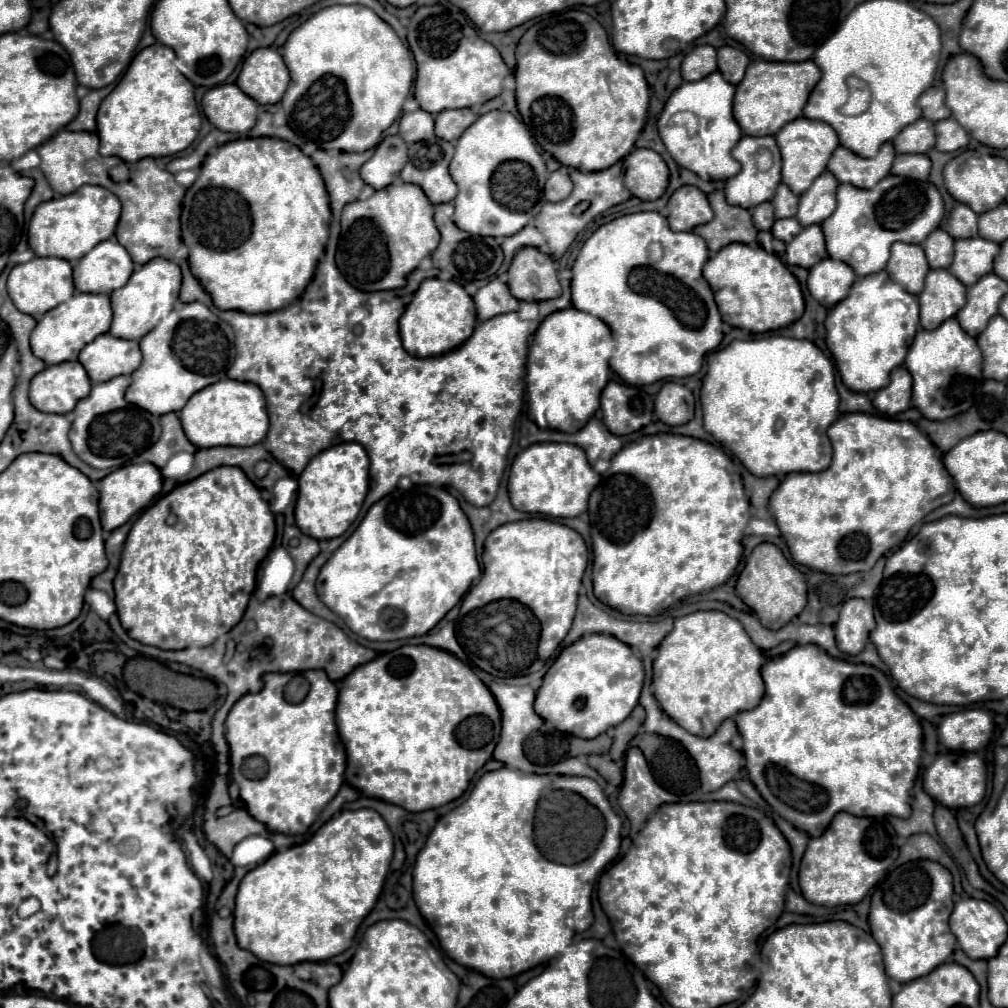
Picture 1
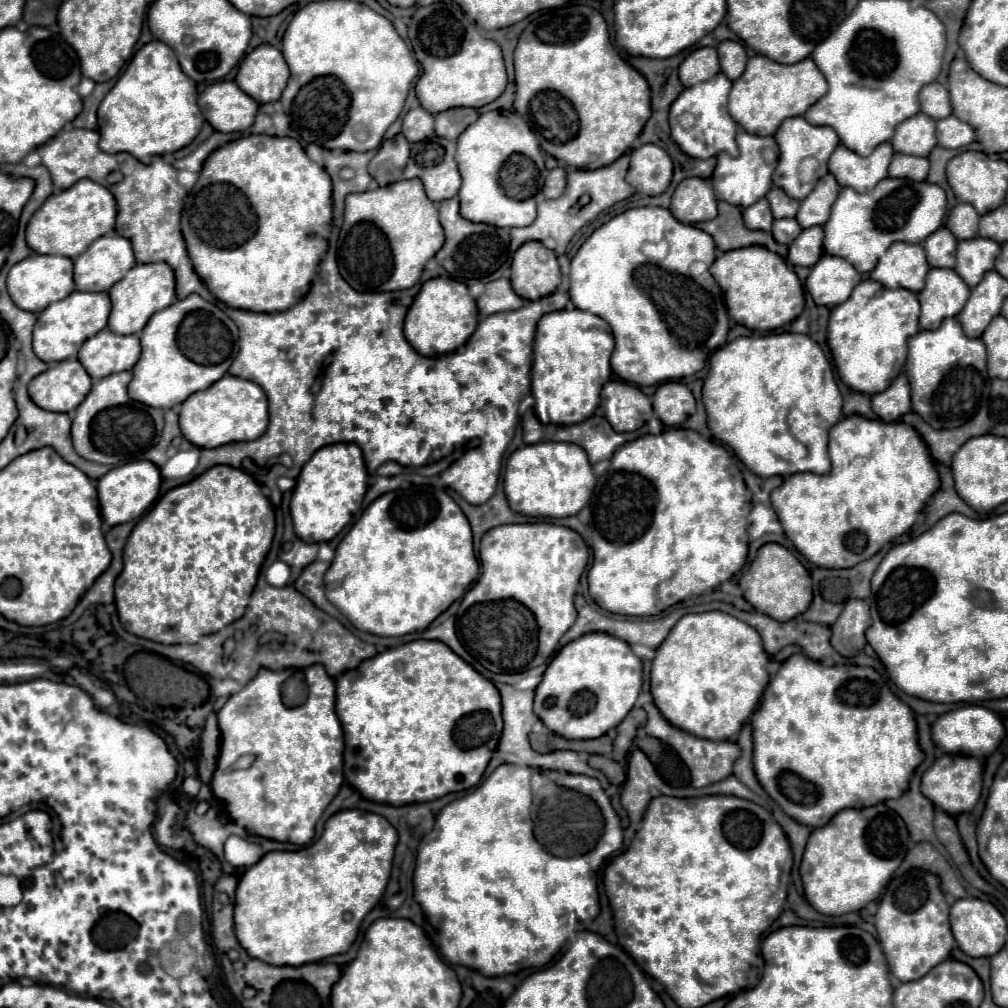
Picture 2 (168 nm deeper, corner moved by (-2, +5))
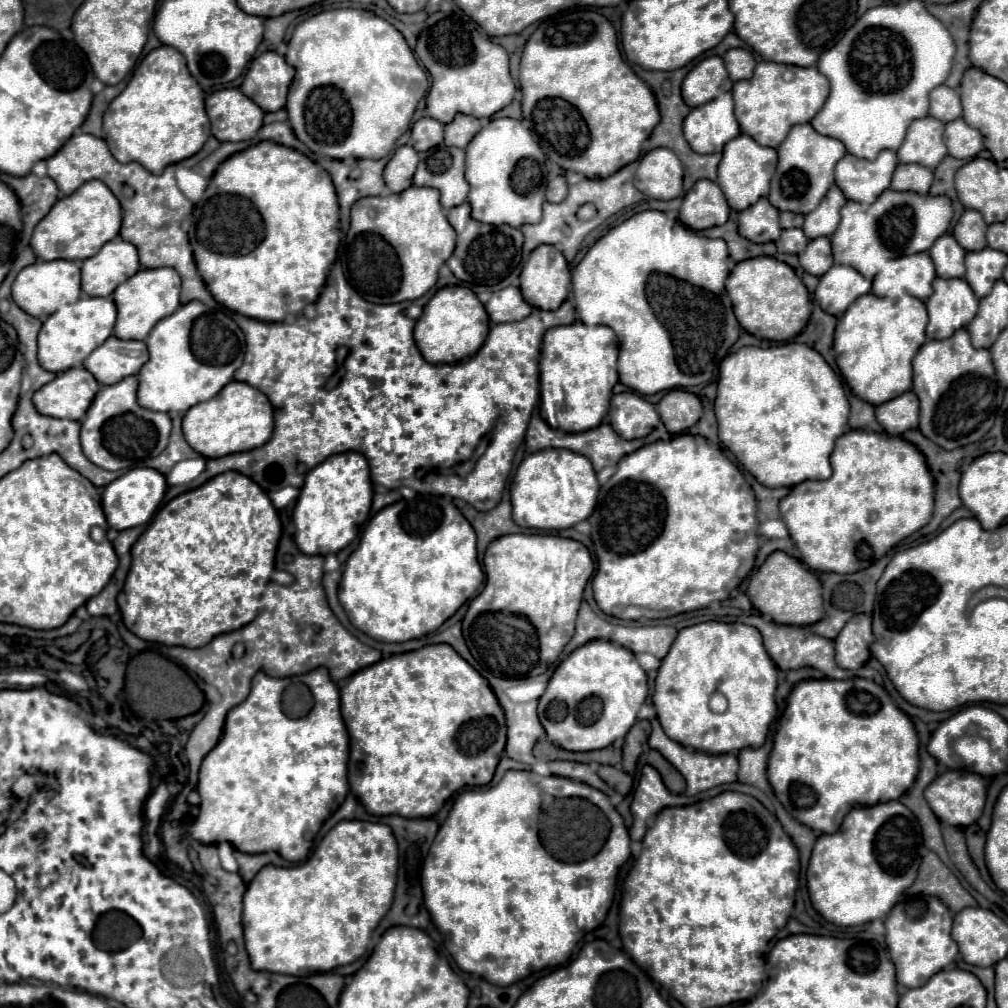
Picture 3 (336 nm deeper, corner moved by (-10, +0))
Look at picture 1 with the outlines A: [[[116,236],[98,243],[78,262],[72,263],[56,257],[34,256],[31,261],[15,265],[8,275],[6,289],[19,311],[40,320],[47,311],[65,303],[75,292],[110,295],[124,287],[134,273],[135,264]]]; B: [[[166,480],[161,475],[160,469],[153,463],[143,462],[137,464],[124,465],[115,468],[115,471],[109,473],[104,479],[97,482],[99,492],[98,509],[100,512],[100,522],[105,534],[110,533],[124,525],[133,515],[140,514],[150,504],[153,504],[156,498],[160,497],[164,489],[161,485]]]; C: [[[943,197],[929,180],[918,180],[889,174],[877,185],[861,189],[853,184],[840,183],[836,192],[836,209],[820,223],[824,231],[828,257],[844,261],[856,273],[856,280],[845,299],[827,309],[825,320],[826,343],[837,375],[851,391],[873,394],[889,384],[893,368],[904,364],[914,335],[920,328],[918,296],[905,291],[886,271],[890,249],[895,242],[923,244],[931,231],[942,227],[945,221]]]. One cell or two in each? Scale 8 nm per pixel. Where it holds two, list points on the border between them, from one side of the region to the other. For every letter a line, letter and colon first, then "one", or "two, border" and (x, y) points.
A: two, border (73, 263), (71, 275), (76, 291)
B: one
C: two, border (884, 268), (870, 274), (856, 278)

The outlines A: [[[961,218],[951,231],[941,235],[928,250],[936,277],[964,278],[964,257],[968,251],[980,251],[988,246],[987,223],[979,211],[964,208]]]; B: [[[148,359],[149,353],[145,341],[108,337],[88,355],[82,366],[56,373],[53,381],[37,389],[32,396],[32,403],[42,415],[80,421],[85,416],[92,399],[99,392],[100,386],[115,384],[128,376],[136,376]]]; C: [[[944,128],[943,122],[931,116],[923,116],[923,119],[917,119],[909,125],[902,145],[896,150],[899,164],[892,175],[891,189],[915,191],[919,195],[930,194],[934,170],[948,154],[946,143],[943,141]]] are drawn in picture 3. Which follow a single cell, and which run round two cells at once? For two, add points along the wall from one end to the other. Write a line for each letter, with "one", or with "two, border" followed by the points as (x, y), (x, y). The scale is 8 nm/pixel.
A: two, border (951, 231), (955, 240), (966, 251)
B: two, border (82, 365), (92, 375), (100, 385)
C: two, border (899, 164), (917, 162), (933, 170)

